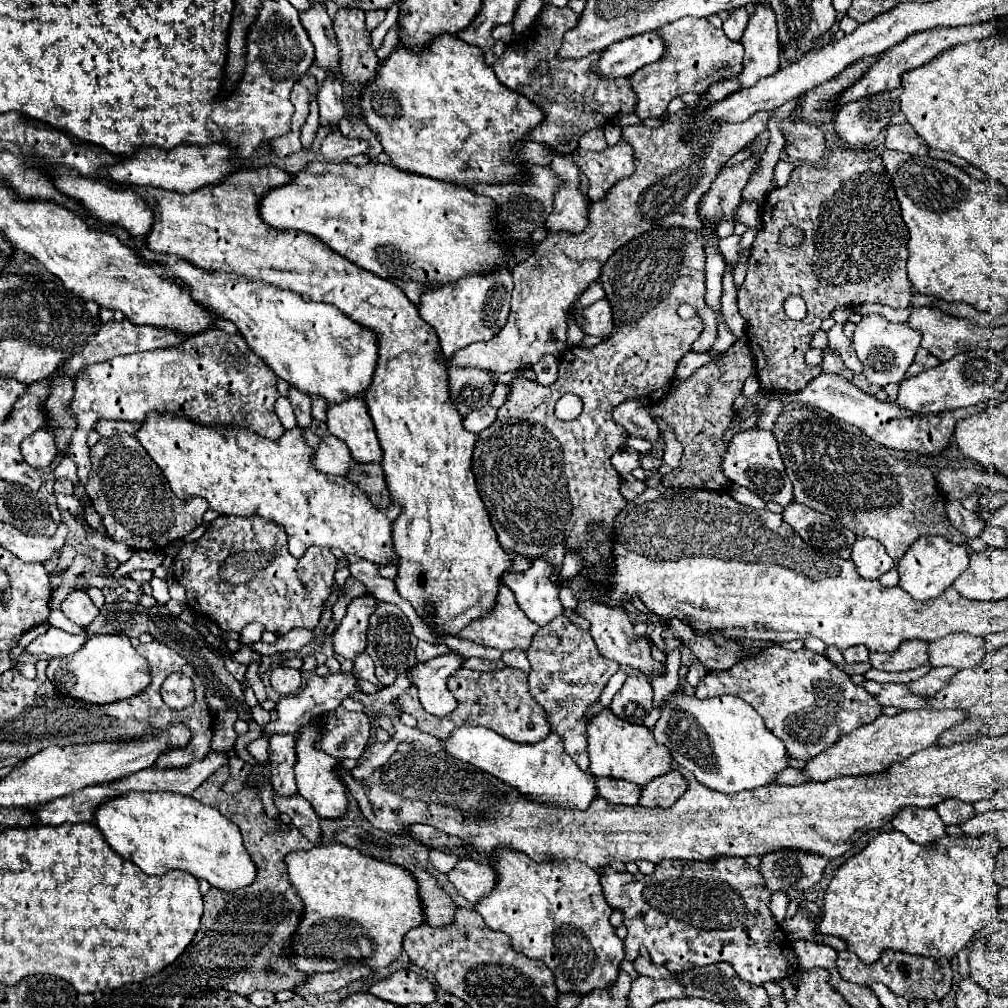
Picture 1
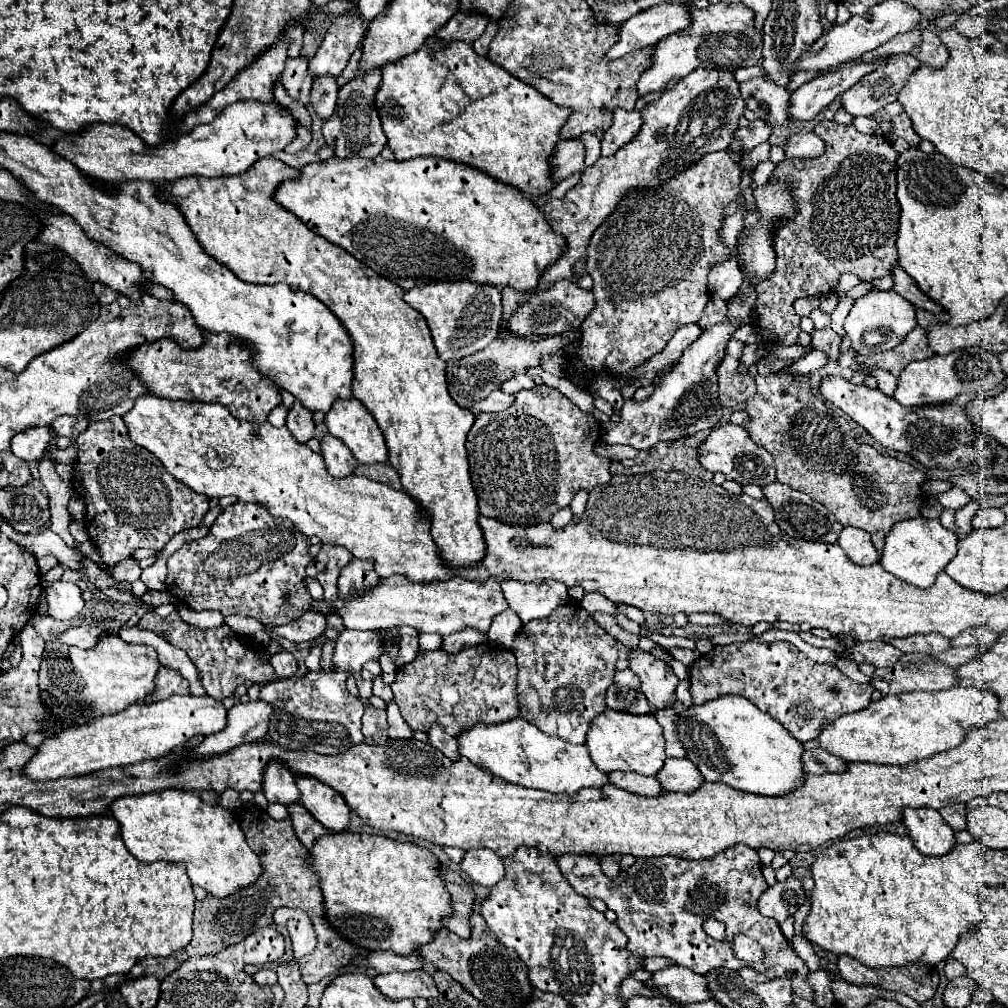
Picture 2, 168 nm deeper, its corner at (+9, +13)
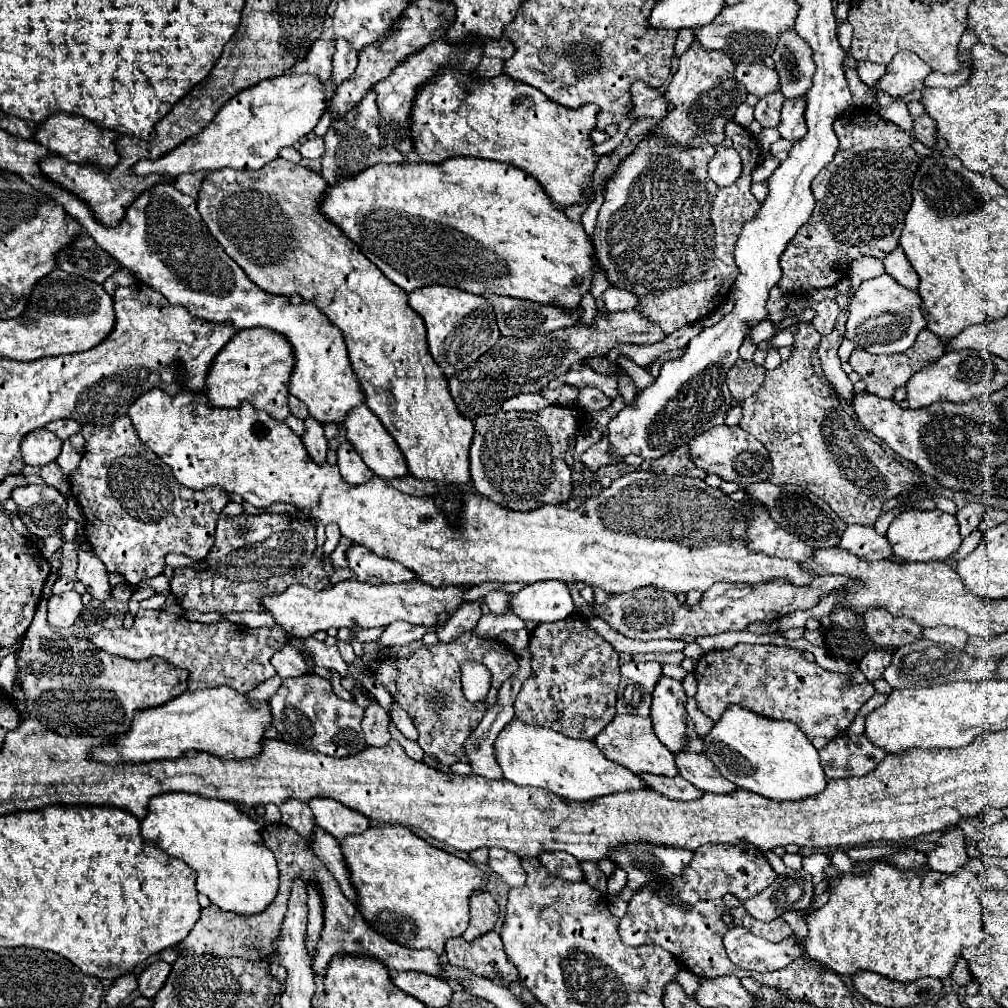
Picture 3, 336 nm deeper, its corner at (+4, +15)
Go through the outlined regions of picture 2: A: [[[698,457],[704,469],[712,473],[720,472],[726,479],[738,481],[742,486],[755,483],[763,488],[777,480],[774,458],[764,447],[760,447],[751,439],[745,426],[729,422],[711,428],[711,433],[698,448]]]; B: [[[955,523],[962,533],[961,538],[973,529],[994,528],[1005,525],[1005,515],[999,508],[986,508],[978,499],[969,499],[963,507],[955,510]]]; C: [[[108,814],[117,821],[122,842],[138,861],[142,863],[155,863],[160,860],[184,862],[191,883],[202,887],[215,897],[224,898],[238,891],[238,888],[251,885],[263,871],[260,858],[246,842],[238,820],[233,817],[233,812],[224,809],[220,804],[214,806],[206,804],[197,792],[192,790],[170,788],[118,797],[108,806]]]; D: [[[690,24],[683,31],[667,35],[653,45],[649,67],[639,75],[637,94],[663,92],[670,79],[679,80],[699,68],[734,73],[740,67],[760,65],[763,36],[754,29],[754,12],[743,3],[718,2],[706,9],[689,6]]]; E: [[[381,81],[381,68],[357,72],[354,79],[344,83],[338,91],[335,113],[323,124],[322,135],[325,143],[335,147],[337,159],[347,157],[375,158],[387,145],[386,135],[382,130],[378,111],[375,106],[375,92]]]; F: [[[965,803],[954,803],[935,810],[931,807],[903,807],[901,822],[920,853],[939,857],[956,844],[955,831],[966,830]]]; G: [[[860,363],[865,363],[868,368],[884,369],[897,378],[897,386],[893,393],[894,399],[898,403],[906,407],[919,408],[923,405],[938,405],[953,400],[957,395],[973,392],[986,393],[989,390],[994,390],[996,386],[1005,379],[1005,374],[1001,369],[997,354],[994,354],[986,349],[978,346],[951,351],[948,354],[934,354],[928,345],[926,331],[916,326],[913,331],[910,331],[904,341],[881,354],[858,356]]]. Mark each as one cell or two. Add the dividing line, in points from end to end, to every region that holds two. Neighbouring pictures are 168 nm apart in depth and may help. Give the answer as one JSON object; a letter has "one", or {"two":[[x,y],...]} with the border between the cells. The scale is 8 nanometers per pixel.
{"A":"one","B":{"two":[[983,507],[970,519],[970,525],[973,528]]},"C":"one","D":"one","E":"one","F":{"two":[[938,810],[937,812],[955,830]]},"G":{"two":[[935,354],[924,359],[912,360],[897,377]]}}

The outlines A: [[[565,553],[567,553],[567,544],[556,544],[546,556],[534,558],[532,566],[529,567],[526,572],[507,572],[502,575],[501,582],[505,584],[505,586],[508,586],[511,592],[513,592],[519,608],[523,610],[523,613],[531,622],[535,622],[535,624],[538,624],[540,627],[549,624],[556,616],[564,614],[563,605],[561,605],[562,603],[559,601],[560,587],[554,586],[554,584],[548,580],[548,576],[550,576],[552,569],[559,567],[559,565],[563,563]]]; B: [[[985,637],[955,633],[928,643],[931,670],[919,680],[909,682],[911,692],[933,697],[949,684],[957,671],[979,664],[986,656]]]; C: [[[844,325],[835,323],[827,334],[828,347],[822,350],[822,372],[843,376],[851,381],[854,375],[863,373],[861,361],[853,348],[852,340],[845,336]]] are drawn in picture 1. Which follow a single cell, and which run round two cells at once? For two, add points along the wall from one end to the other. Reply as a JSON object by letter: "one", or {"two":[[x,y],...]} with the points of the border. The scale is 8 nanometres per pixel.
{"A":"one","B":{"two":[[932,668],[952,666],[957,670]]},"C":{"two":[[828,347],[838,355],[844,365],[854,374]]}}

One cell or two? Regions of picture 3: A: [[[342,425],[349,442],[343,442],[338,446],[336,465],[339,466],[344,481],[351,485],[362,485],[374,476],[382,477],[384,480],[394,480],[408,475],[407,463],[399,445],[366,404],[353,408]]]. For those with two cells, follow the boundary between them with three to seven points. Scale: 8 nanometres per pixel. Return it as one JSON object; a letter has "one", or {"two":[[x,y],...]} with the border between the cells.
{"A":{"two":[[349,441],[360,458],[374,475]]}}

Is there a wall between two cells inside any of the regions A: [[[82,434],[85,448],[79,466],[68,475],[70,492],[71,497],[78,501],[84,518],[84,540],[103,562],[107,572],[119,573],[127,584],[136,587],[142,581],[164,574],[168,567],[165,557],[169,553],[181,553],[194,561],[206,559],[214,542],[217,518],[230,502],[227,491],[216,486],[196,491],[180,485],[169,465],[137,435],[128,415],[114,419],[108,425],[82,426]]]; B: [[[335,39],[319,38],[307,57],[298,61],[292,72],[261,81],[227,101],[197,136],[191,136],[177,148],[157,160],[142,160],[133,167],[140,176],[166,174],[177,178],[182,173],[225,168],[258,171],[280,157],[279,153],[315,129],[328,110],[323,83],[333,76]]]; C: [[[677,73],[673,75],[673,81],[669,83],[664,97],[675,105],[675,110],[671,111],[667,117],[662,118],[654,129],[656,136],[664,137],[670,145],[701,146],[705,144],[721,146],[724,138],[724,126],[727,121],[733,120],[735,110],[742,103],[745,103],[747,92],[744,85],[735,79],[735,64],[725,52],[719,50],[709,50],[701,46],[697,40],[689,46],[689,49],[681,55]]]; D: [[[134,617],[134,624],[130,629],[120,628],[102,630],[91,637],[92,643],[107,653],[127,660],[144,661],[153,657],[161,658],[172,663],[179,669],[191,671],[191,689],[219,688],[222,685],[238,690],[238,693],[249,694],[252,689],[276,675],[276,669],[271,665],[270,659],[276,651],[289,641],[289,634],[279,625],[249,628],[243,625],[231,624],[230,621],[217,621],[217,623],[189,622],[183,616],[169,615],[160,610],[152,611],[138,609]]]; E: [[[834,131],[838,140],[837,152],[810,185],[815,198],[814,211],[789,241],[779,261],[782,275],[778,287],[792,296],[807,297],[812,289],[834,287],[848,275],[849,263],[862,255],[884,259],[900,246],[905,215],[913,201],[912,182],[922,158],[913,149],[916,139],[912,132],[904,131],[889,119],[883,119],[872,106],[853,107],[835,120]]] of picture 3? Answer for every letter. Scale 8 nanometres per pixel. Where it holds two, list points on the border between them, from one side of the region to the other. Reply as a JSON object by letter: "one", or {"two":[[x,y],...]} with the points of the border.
{"A":"one","B":{"two":[[292,72],[315,74],[323,82]]},"C":"one","D":"one","E":"one"}

